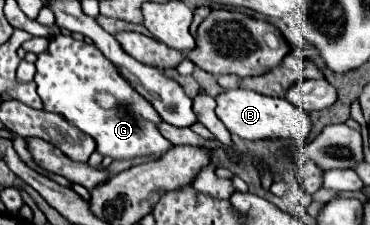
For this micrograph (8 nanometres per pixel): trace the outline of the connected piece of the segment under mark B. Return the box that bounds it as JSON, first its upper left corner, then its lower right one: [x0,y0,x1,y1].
[216,90,310,142]

